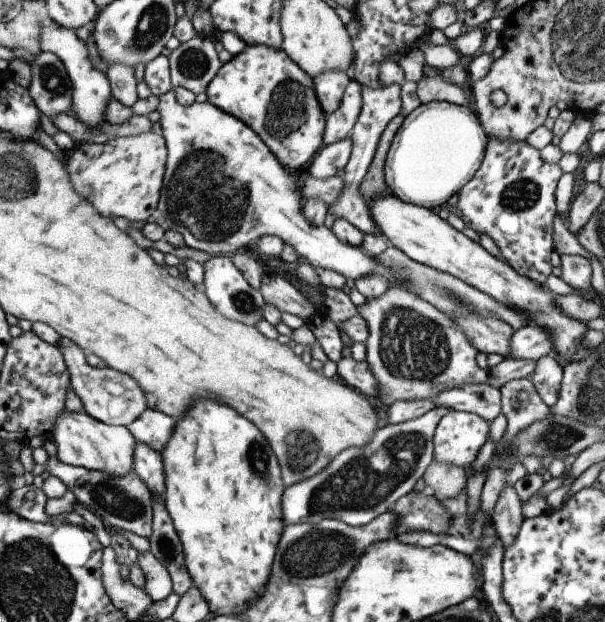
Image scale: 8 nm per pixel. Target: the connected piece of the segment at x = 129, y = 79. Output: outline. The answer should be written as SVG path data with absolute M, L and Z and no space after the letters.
M114 63L114 65L108 65L107 77L112 87L111 98L120 101L126 107L131 107L138 101L138 81L135 77L134 68L130 65Z

